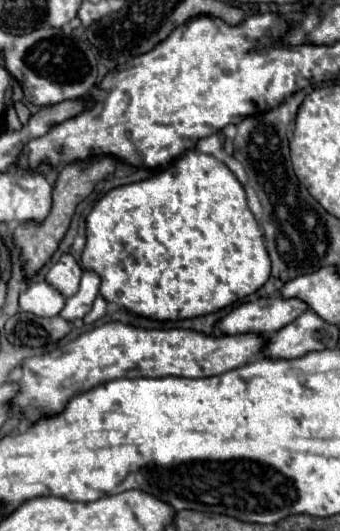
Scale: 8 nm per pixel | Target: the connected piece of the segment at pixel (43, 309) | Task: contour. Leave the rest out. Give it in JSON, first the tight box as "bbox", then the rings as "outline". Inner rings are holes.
{"bbox":[19,281,65,317],"outline":[[[37,281],[19,295],[19,305],[23,311],[37,317],[55,317],[63,309],[65,297],[47,281]]]}

